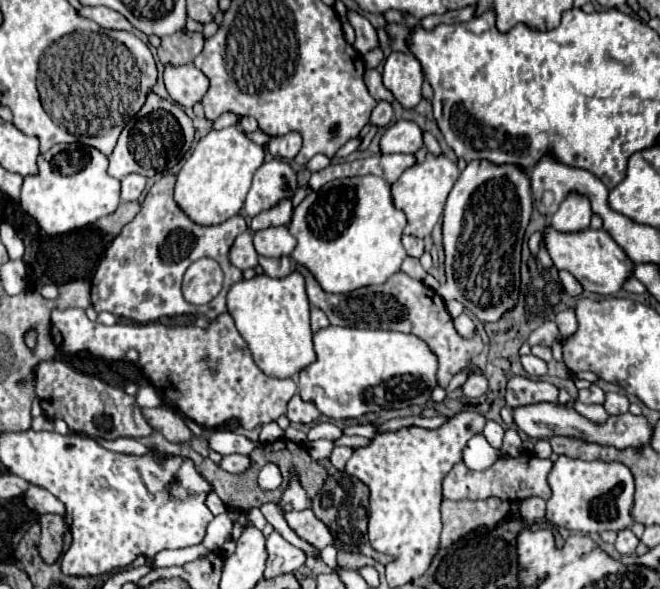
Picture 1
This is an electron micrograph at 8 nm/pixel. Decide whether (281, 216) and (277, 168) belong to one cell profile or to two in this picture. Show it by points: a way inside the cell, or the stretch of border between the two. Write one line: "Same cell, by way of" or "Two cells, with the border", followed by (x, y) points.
Two cells, with the border (250, 218), (260, 215), (260, 212), (265, 212), (271, 210), (272, 208), (275, 208), (279, 203), (283, 203), (284, 200), (291, 201)

